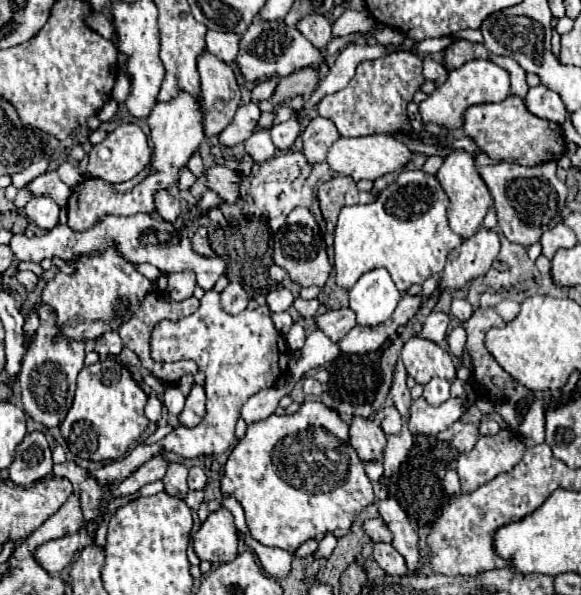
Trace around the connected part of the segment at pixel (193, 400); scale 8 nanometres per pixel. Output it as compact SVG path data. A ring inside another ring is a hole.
M194 385L192 393L186 397L186 405L184 405L182 413L178 415L180 425L184 425L184 427L196 427L202 421L202 417L206 415L206 407L204 405L206 405L204 387Z

